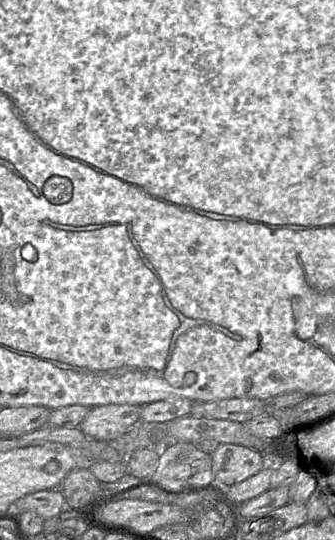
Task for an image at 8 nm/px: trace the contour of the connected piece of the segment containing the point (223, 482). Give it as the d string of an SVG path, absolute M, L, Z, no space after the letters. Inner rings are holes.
M221 443L211 457L215 484L208 484L208 489L228 488L267 466L265 456L242 445Z

